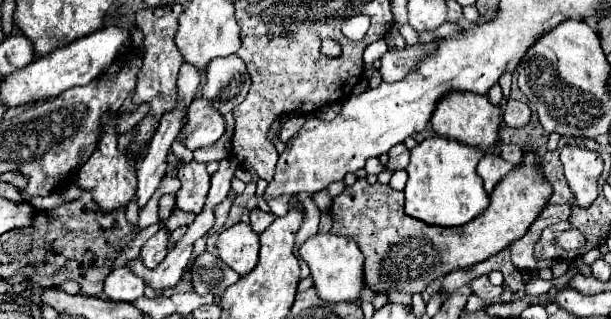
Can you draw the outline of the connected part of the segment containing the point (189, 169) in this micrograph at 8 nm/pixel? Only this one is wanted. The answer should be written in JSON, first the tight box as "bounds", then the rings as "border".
{"bounds":[176,162,210,214],"border":[[[188,162],[178,168],[178,178],[182,182],[182,188],[176,194],[176,202],[180,210],[200,214],[206,194],[210,190],[210,174],[206,172],[204,162]]]}

